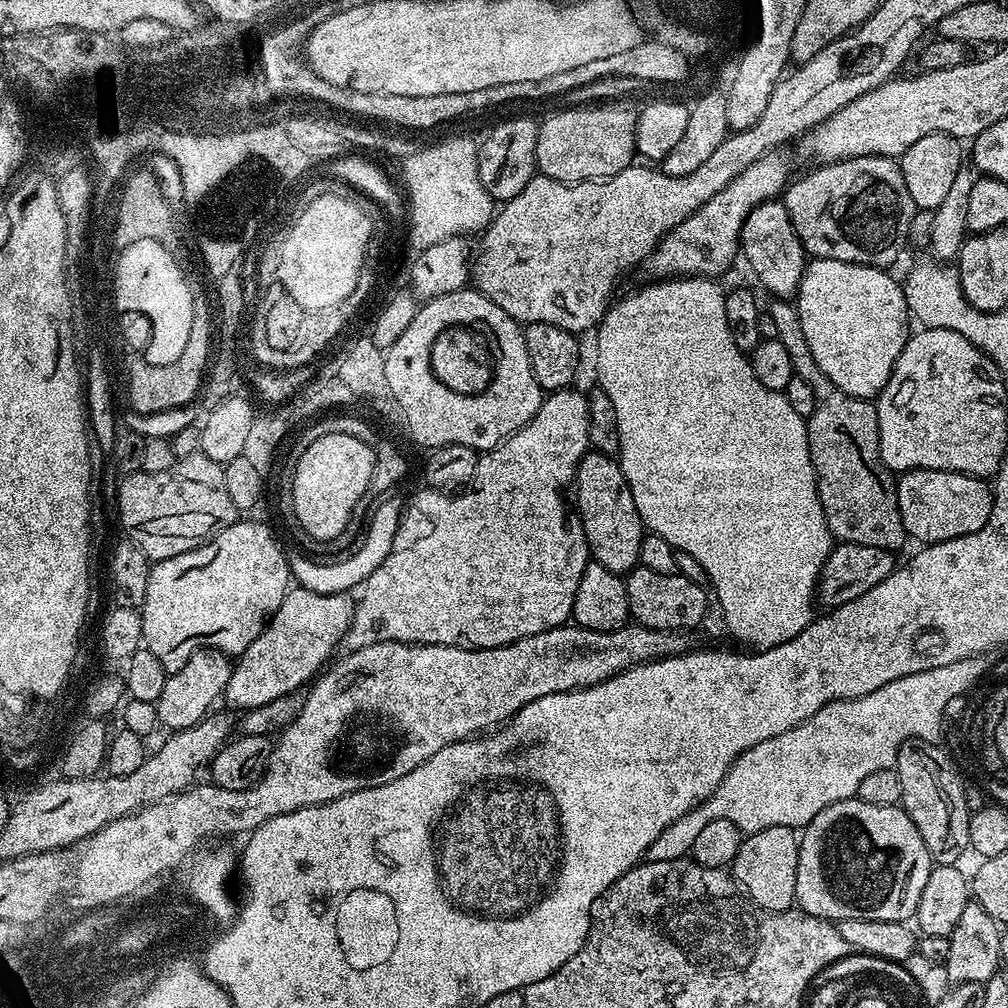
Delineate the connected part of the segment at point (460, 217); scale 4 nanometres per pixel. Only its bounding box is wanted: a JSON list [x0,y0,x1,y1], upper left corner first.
[402,136,494,249]

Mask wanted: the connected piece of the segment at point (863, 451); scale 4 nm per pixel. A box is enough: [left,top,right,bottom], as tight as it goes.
[766,298,906,550]

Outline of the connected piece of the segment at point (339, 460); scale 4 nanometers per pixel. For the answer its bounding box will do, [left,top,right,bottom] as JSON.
[292,434,378,541]

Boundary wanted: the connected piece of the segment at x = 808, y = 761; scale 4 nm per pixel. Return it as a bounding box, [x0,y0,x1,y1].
[647,655,988,862]

